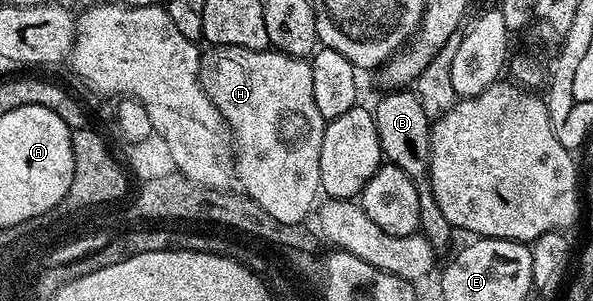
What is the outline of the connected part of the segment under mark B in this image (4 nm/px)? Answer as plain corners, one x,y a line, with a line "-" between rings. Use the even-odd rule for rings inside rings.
392,89
377,101
374,106
376,128
380,141
380,154
387,162
392,163
402,173
406,173
416,182
420,194
420,231
424,238
431,239
433,244
448,243
454,236
454,229
446,217
442,217
442,209
438,209
438,201
434,201
432,185
428,182
428,158
430,157
430,141
432,140
432,123
422,109
422,101
412,89

